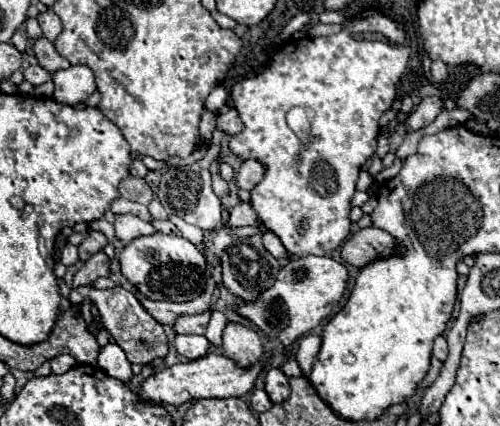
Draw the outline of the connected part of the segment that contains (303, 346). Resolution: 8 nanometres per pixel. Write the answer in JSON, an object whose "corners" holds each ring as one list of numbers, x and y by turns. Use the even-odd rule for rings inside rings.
{"corners":[[307,334,299,340,295,358,297,358,297,362,299,362,305,376,311,374,311,368,313,368,313,362,317,360,319,348,321,348,321,336,317,336,317,334]]}

